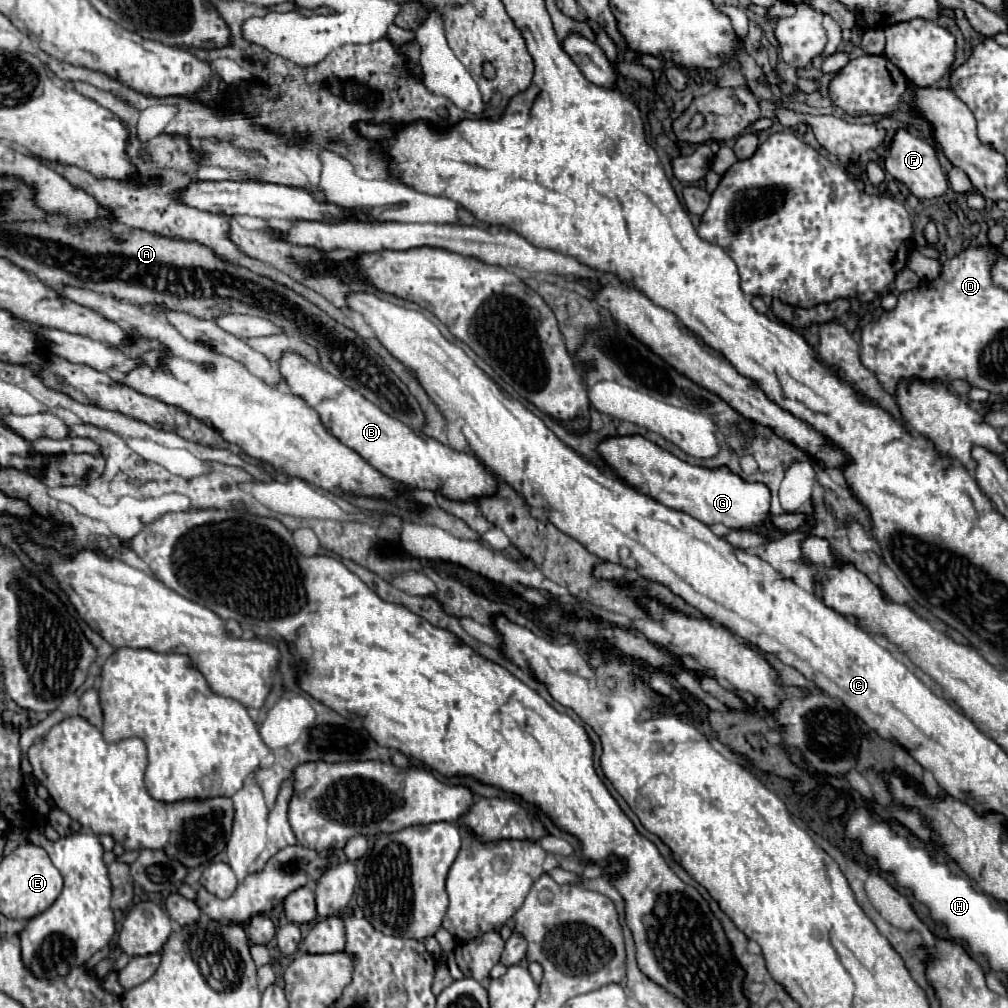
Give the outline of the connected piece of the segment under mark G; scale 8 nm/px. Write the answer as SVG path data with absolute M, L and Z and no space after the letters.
M633 434L633 436L611 436L599 442L597 452L603 462L631 488L637 488L641 494L673 508L681 510L707 526L723 524L735 530L759 530L769 534L775 530L769 514L771 492L763 482L747 482L727 466L719 468L701 468L691 466L671 452L663 450L655 442Z

